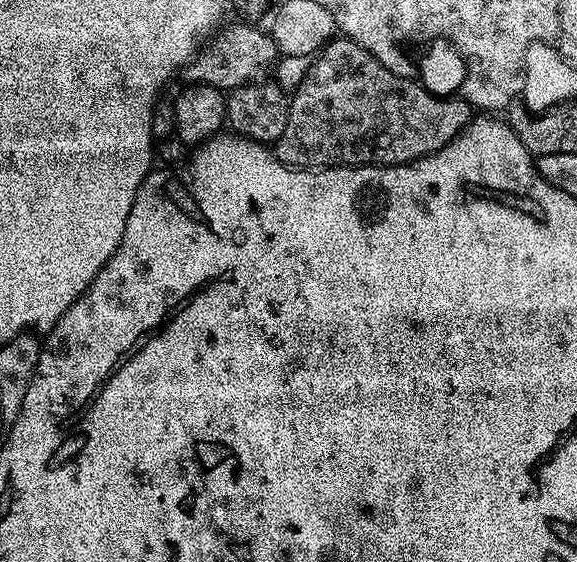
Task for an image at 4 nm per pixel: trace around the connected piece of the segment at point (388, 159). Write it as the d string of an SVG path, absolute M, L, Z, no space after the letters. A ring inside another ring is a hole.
M343 36L333 37L323 49L315 55L314 61L309 65L305 78L301 80L300 86L291 91L288 103L288 119L286 128L282 136L274 144L274 153L280 161L293 168L323 168L325 166L401 166L407 162L417 162L419 158L424 158L427 154L438 152L446 144L450 144L458 137L470 122L473 121L474 110L464 101L463 97L453 96L450 98L439 98L436 94L431 94L419 81L408 79L408 76L401 76L390 72L380 63L366 48L351 42L349 38Z

